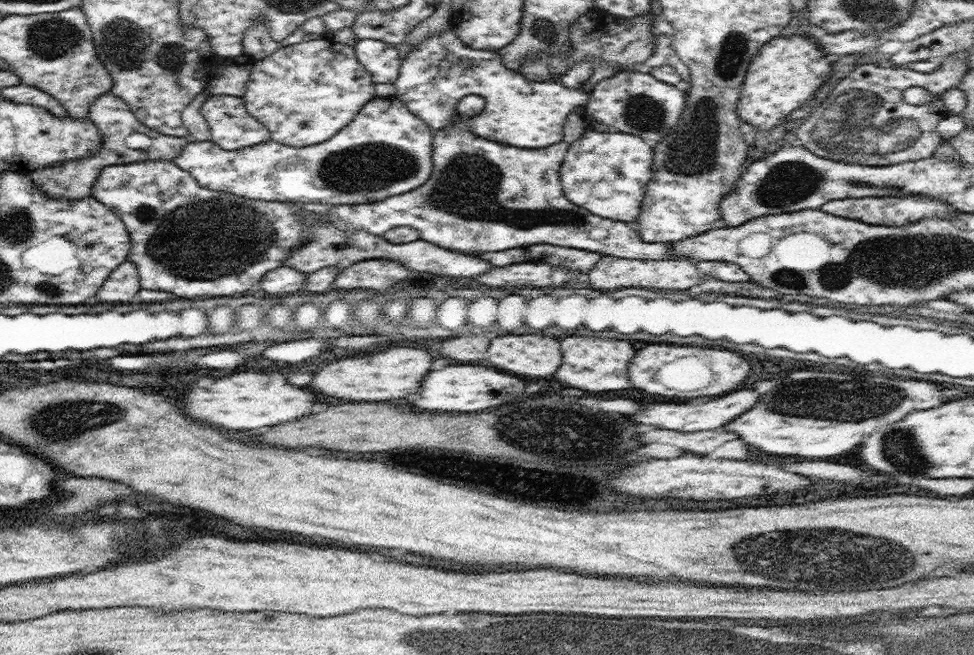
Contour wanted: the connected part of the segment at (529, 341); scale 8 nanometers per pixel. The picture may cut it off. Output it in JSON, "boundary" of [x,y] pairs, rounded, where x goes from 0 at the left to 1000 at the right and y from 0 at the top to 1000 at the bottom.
{"boundary":[[[524,510],[524,513],[513,513],[507,516],[503,531],[501,531],[501,553],[505,559],[509,559],[511,565],[530,571],[530,574],[538,574],[540,577],[561,577],[565,571],[569,571],[573,565],[573,559],[577,556],[577,537],[575,537],[575,522],[567,513],[554,513],[554,510]]]}

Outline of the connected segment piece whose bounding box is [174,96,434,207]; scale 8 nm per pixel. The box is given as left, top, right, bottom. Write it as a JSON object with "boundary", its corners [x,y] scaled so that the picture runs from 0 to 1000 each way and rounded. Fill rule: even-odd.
{"boundary":[[[407,147],[384,148],[339,214],[329,220],[299,224],[279,212],[242,229],[230,229],[217,214],[204,215],[193,205],[193,218],[183,234],[179,249],[194,263],[205,284],[263,305],[290,307],[299,311],[338,316],[350,311],[374,311],[421,293],[435,281],[445,261],[446,205],[439,189],[419,169],[419,162]]]}

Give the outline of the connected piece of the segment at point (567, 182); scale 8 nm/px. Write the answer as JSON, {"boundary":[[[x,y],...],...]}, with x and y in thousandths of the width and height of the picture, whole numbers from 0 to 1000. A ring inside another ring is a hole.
{"boundary":[[[602,195],[593,214],[584,220],[577,246],[575,275],[579,296],[587,310],[602,318],[614,330],[642,340],[652,337],[657,328],[657,310],[661,304],[665,278],[668,278],[669,267],[671,267],[669,243],[671,243],[671,229],[656,208],[632,198],[614,202]]]}

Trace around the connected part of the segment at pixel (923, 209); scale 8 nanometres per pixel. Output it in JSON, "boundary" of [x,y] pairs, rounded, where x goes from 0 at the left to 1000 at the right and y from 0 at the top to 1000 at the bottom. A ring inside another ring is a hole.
{"boundary":[[[924,299],[924,301],[887,301],[887,302],[870,302],[858,304],[843,315],[846,324],[854,325],[858,330],[874,333],[875,336],[884,336],[889,342],[910,344],[910,345],[926,345],[932,340],[945,337],[947,334],[965,331],[984,325],[984,321],[975,318],[971,308],[967,305],[959,305],[953,299]]]}

